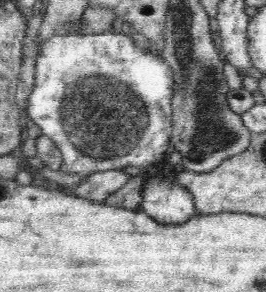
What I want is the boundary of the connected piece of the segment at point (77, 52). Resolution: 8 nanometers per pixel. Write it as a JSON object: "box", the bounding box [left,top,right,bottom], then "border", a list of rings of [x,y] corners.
{"box":[27,19,174,178],"border":[[[81,19],[78,23],[78,29],[74,33],[66,35],[56,35],[50,37],[44,44],[39,45],[39,54],[35,61],[34,89],[28,97],[27,119],[30,119],[41,130],[42,134],[50,137],[63,156],[63,163],[60,170],[68,173],[75,173],[83,178],[92,175],[94,172],[120,170],[128,166],[146,166],[157,162],[164,157],[164,153],[172,150],[171,136],[173,131],[172,108],[170,97],[174,93],[173,71],[165,60],[156,53],[139,48],[134,45],[129,35],[115,33],[112,29],[94,35],[82,35],[80,33]]]}

